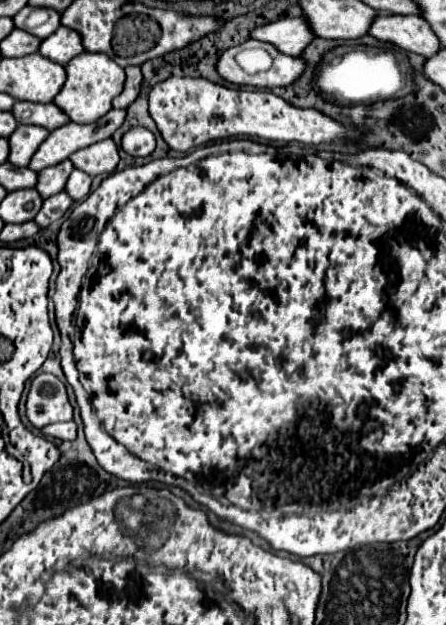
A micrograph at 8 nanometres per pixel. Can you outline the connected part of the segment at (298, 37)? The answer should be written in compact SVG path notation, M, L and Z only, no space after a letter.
M291 17L291 19L279 19L275 23L269 23L269 25L263 25L263 27L257 27L253 33L251 33L253 39L259 39L259 41L267 41L267 43L273 43L281 53L287 53L287 55L301 55L303 49L313 41L317 39L317 35L313 35L309 31L309 25L305 23L305 17Z

